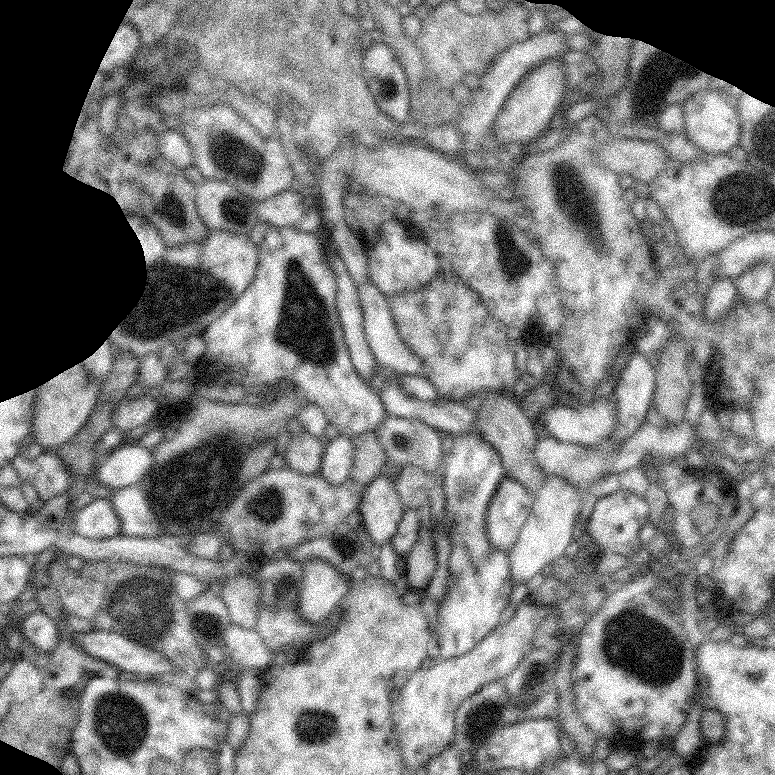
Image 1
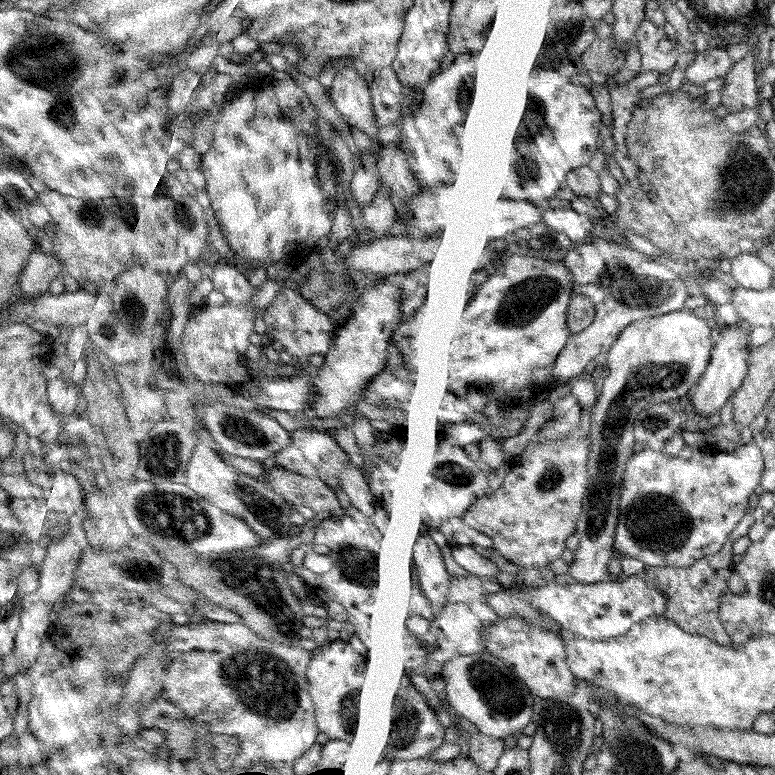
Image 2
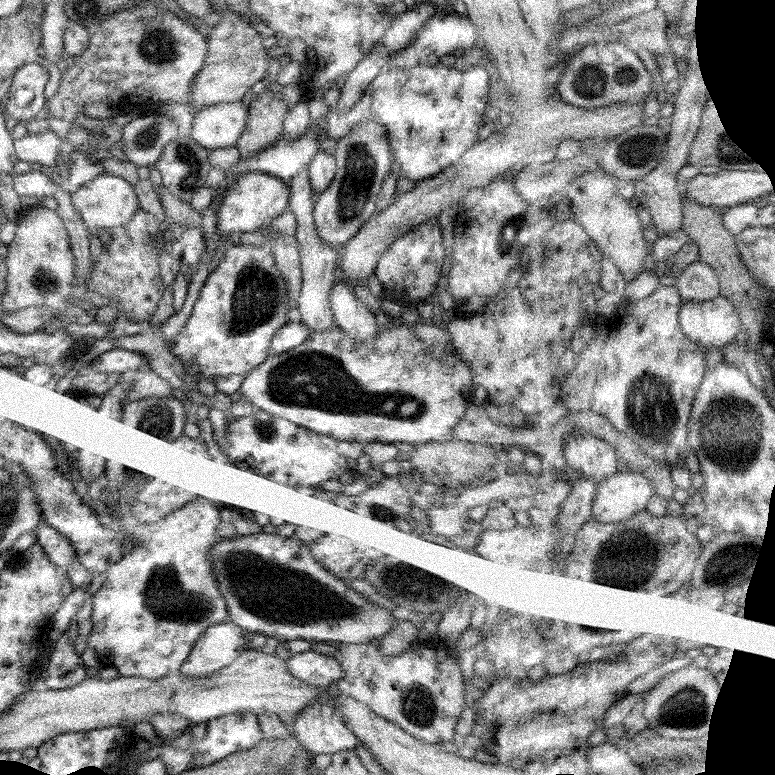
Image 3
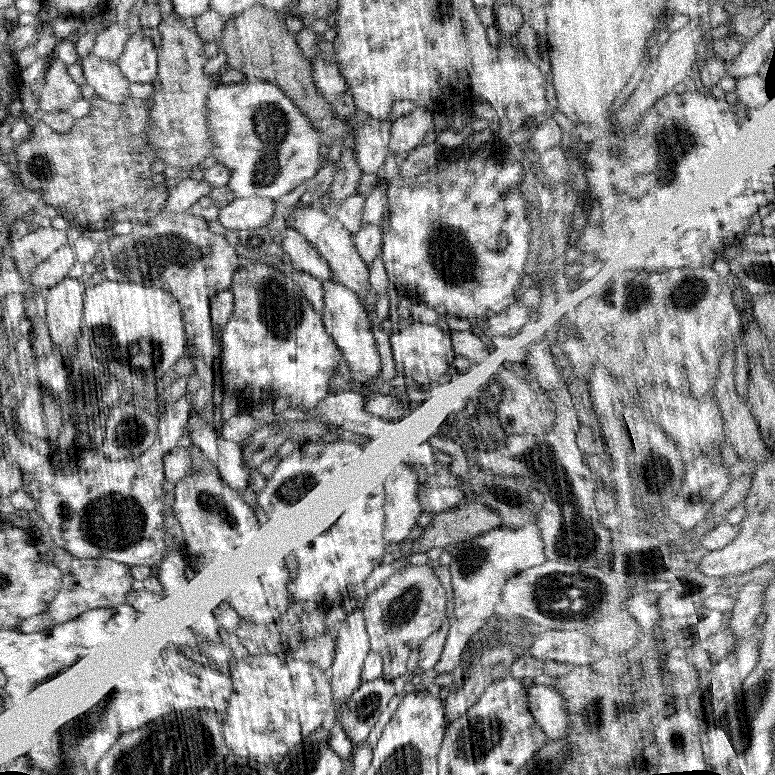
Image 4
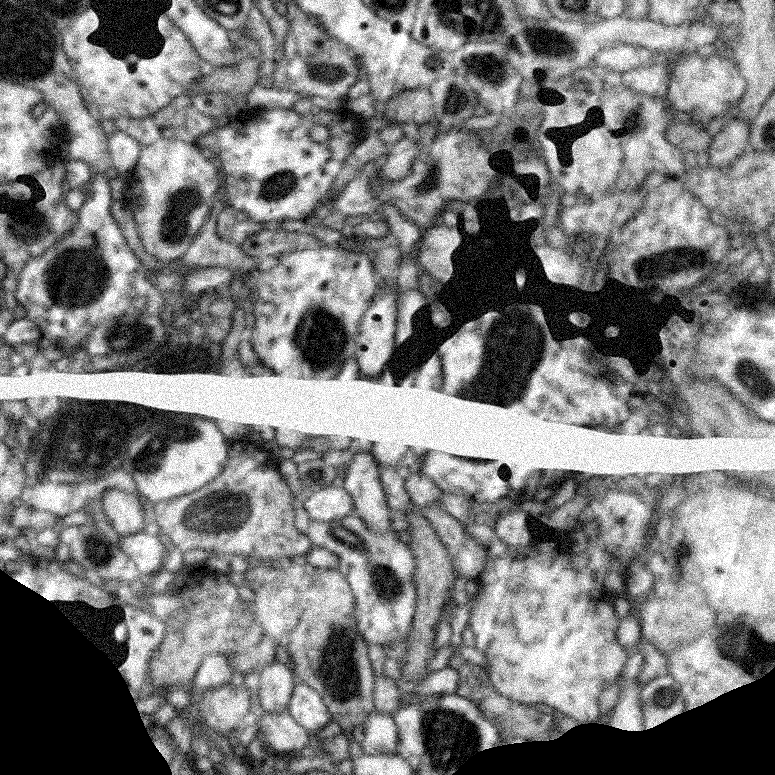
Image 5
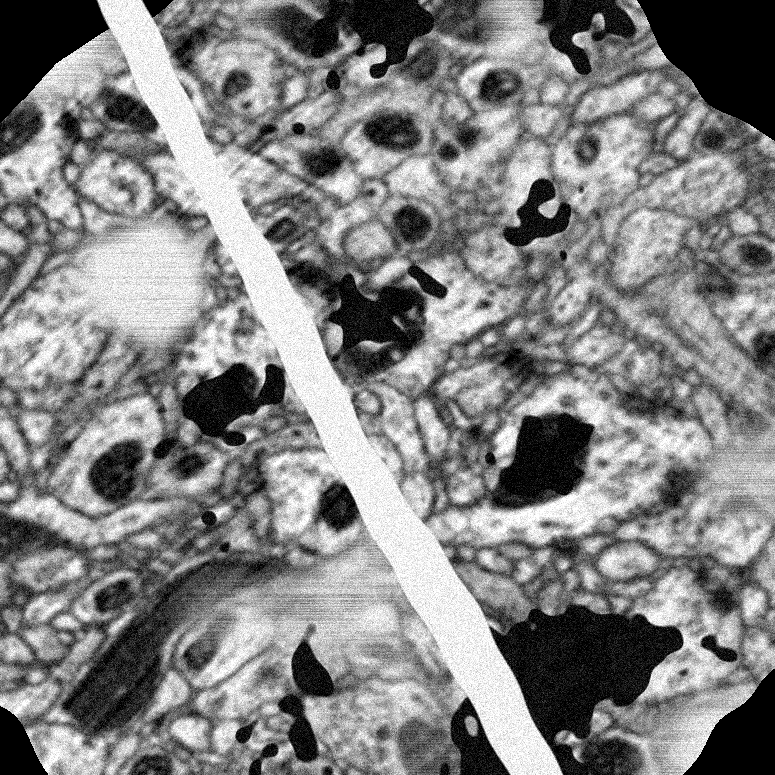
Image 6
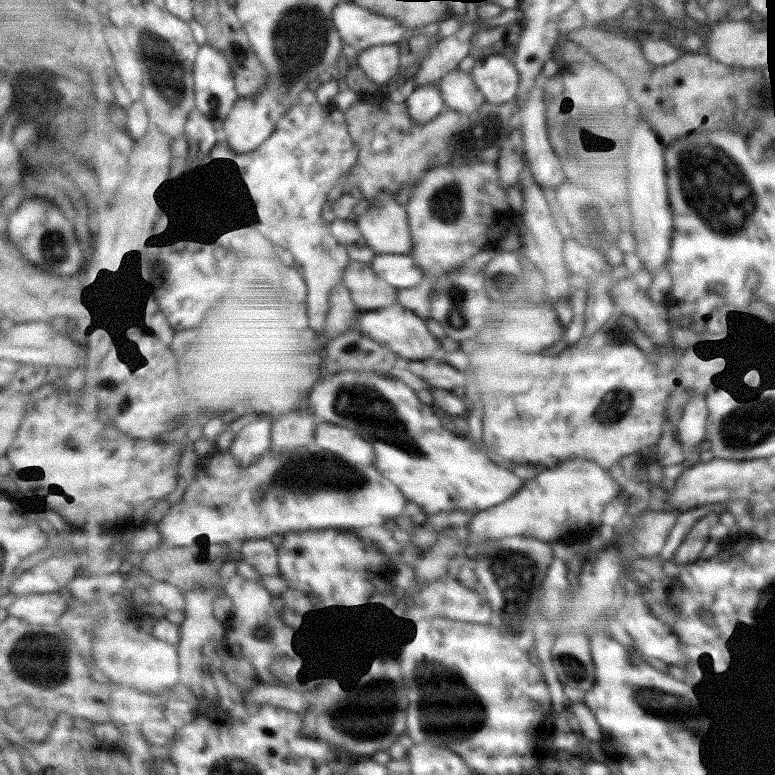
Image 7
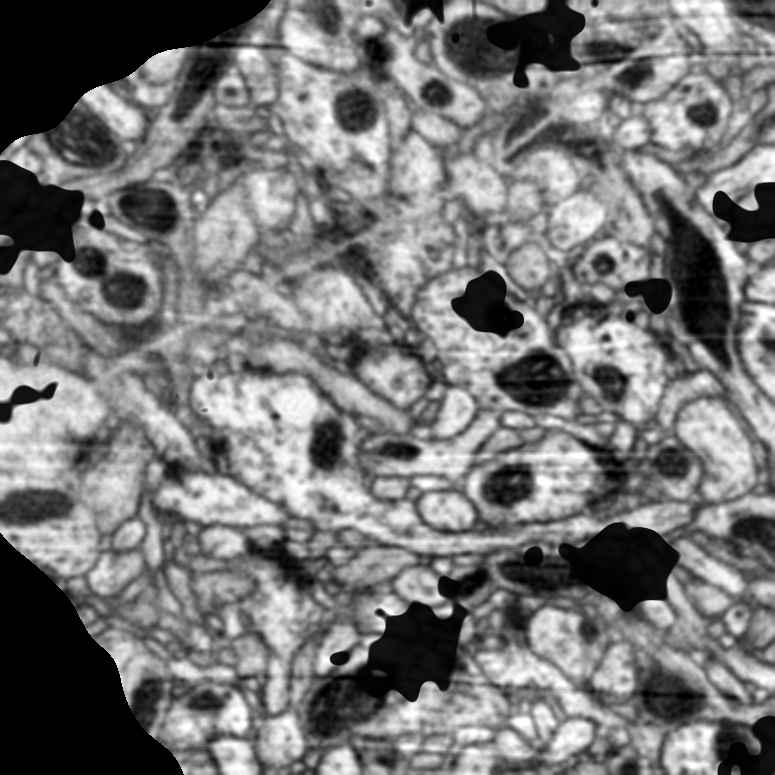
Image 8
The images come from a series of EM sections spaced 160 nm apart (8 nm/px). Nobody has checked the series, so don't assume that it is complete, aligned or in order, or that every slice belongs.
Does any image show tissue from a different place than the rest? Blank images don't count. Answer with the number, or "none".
none

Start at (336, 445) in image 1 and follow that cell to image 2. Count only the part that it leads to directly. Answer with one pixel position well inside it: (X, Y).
(571, 222)

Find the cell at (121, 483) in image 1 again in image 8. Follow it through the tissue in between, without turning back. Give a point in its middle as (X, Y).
(340, 641)

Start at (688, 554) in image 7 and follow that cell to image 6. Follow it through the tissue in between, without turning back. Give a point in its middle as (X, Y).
(11, 650)

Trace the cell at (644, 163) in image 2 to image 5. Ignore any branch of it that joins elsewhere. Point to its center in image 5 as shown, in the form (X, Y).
(211, 617)

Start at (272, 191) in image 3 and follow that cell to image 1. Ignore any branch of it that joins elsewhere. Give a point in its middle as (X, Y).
(380, 509)

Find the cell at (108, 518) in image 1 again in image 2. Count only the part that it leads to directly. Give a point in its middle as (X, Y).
(659, 53)

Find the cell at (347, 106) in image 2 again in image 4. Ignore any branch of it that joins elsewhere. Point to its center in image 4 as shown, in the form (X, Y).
(404, 133)

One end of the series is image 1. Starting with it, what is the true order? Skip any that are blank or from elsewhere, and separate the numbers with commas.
1, 7, 3, 8, 6, 5, 4, 2

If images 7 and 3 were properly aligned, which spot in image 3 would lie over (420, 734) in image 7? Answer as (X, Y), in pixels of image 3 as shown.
(231, 621)

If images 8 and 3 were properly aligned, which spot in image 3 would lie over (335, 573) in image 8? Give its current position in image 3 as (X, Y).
(284, 66)

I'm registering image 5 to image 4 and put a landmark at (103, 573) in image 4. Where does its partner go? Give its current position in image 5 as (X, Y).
(37, 222)

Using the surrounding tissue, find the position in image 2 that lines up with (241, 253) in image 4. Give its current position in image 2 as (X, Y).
(556, 264)

